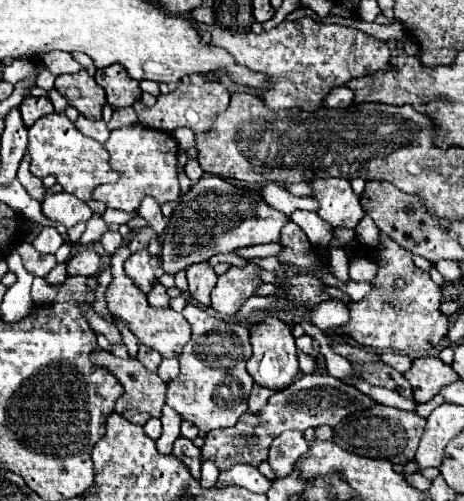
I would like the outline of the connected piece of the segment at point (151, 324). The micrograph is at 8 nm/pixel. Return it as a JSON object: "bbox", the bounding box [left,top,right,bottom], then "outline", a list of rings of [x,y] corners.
{"bbox":[106,247,190,357],"outline":[[[118,247],[111,257],[111,270],[114,270],[114,279],[106,289],[106,303],[112,317],[120,317],[130,331],[138,337],[140,343],[148,343],[148,347],[156,349],[162,357],[174,357],[180,355],[184,345],[190,339],[190,325],[184,319],[182,313],[176,313],[172,309],[152,309],[146,301],[146,295],[128,279],[124,273],[124,261],[128,259],[130,249]]]}

